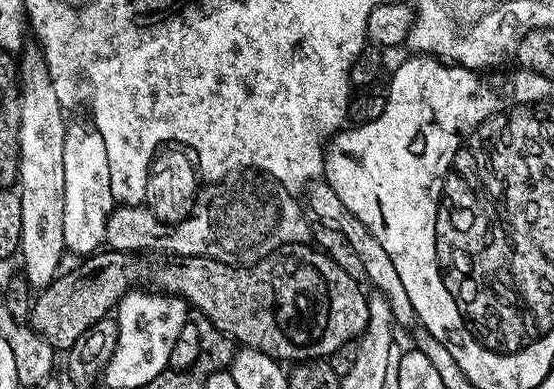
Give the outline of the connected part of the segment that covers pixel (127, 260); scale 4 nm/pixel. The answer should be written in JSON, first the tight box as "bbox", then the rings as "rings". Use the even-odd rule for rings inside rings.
{"bbox":[30,243,368,364],"rings":[[[288,243],[252,266],[231,266],[212,258],[181,257],[179,260],[166,260],[170,262],[152,266],[140,274],[140,266],[135,260],[131,253],[104,248],[85,257],[80,270],[61,273],[35,295],[36,303],[32,306],[30,319],[32,329],[42,334],[53,350],[67,352],[74,340],[90,328],[90,324],[109,317],[115,311],[124,295],[139,283],[136,282],[139,278],[153,291],[184,299],[193,311],[204,314],[214,328],[227,334],[241,347],[266,352],[266,356],[281,364],[327,360],[342,348],[342,344],[356,342],[368,323],[368,294],[360,291],[363,290],[361,283],[352,280],[332,258],[312,244]]]}

